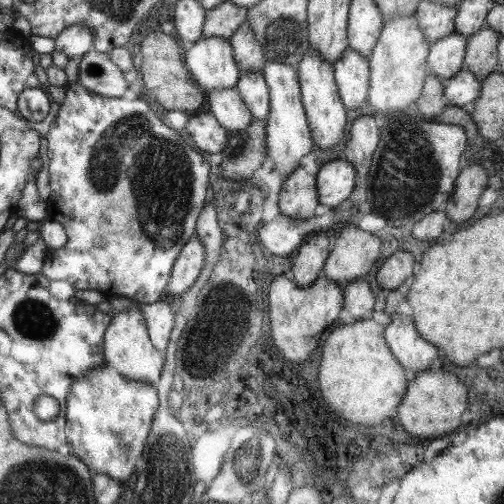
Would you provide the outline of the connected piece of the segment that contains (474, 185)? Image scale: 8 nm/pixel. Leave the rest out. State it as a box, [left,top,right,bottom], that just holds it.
[444,166,487,223]

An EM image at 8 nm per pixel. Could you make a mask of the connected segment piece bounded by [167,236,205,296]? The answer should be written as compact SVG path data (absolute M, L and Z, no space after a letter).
M193 236L175 259L171 272L171 281L167 284L167 292L172 296L184 296L194 284L205 264L205 252L196 236Z

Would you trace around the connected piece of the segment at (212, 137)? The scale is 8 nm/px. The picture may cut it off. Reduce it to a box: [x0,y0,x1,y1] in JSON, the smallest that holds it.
[185,112,228,154]

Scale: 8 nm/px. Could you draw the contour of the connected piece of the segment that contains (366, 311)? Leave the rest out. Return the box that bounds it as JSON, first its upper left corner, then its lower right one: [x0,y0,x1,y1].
[343,280,374,320]

